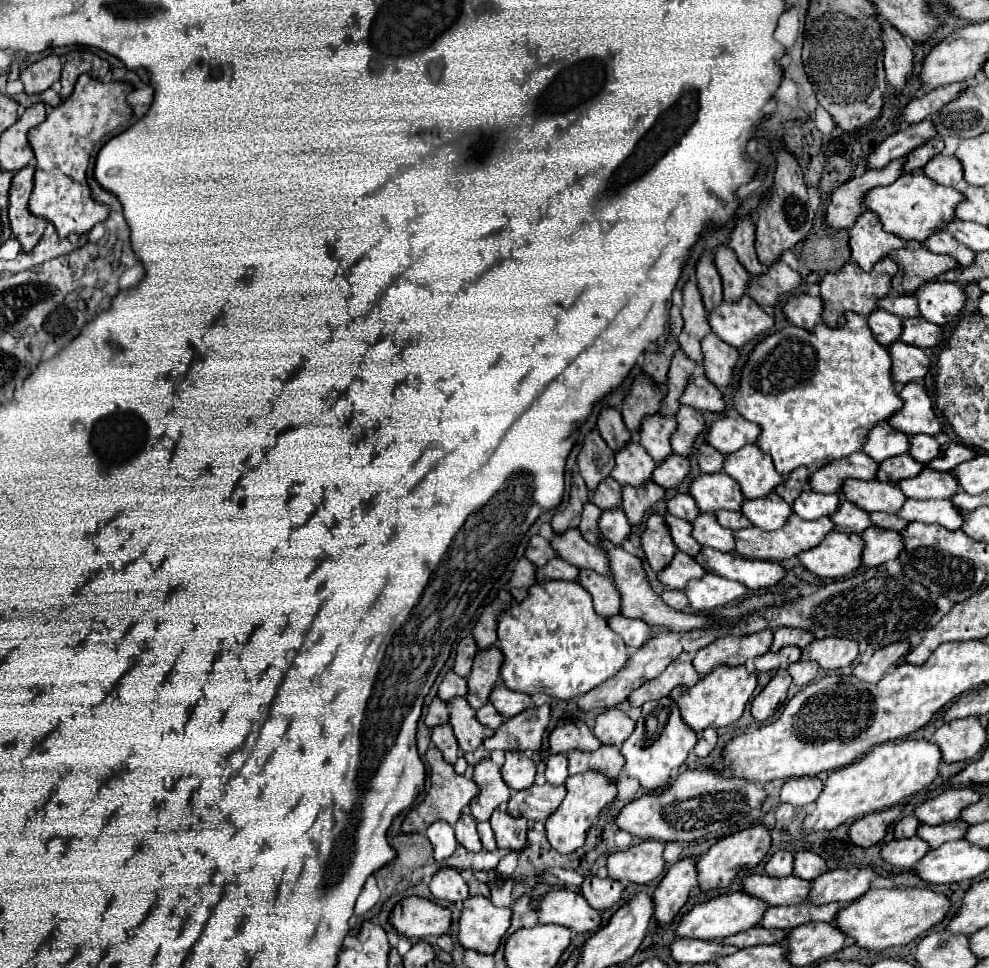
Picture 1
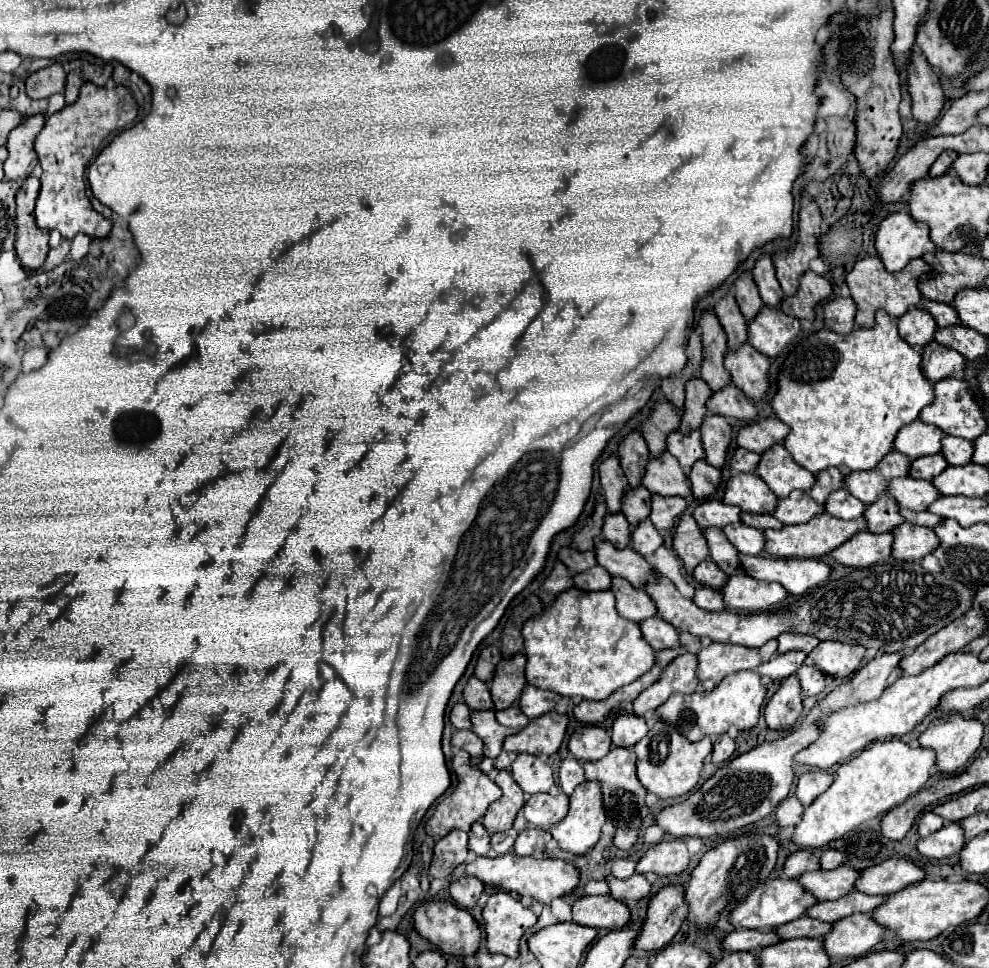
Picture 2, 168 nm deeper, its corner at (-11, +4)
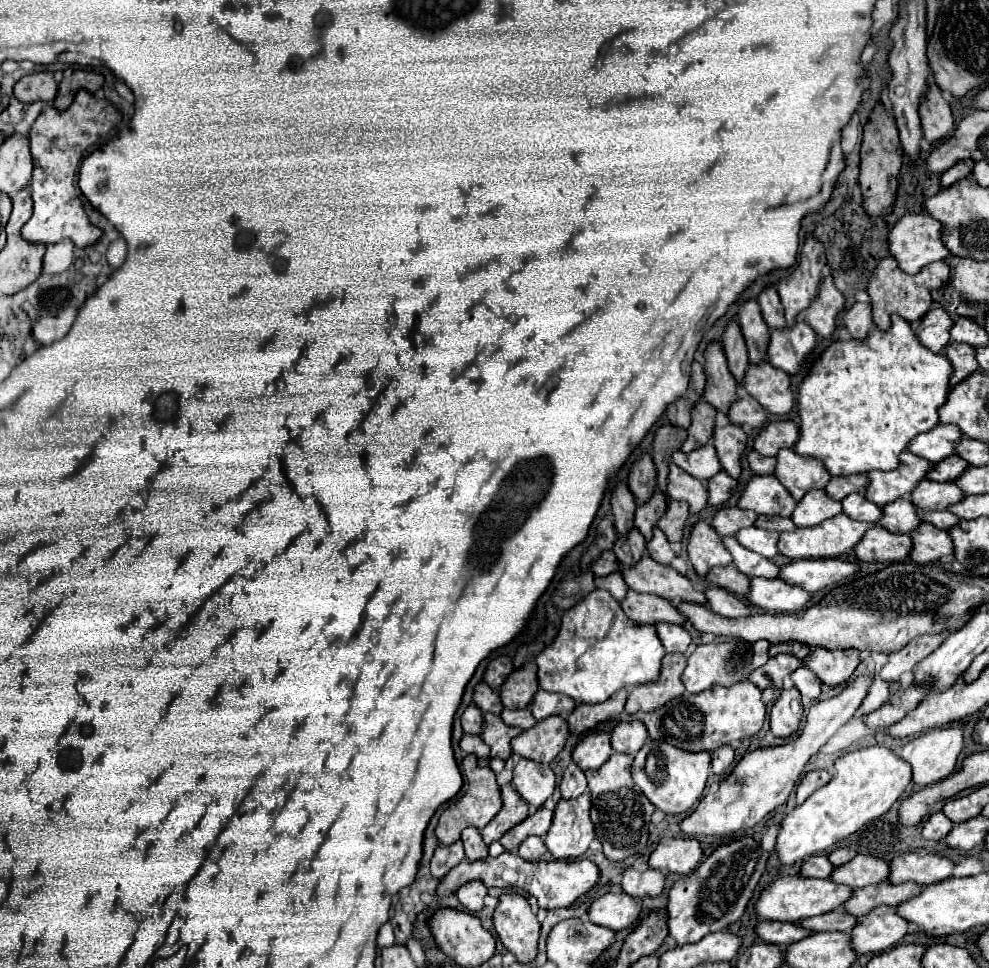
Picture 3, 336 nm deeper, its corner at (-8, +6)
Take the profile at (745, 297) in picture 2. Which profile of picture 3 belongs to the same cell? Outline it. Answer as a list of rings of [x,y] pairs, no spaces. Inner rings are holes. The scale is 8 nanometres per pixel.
[[[749,300],[739,310],[739,328],[747,342],[749,362],[761,364],[767,360],[767,346],[769,346],[769,328],[763,322],[761,308],[757,300]]]

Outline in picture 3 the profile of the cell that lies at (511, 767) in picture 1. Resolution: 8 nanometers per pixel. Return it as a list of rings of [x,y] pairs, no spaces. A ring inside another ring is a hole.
[[[519,760],[513,774],[513,788],[533,808],[543,806],[555,790],[555,774],[545,764],[537,764],[533,760]]]

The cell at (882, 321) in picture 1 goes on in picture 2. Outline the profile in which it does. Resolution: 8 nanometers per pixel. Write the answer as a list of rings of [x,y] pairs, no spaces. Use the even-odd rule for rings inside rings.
[[[910,308],[906,314],[902,314],[896,320],[896,326],[898,326],[900,338],[916,348],[922,348],[922,344],[932,342],[932,334],[938,328],[932,316],[928,316],[928,312],[920,308]]]

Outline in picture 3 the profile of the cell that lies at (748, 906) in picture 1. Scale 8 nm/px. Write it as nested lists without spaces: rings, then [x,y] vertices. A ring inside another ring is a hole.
[[[783,876],[775,880],[767,890],[763,890],[755,910],[761,920],[779,920],[779,922],[799,922],[811,916],[833,912],[841,908],[853,896],[853,888],[837,884],[833,880],[803,878],[803,876]]]

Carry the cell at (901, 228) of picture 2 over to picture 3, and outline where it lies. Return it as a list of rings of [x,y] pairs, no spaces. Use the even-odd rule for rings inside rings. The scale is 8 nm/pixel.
[[[929,214],[903,216],[889,234],[889,250],[891,250],[893,258],[897,258],[897,262],[901,264],[901,270],[905,270],[907,274],[917,274],[927,264],[937,262],[937,260],[945,260],[951,254],[941,240],[941,222]]]

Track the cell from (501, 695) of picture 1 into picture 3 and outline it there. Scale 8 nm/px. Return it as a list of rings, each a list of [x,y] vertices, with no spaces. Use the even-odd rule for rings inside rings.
[[[539,690],[535,694],[535,700],[531,704],[533,716],[537,720],[545,720],[549,716],[561,716],[561,714],[569,714],[575,708],[575,700],[563,694],[549,694],[545,690]]]

